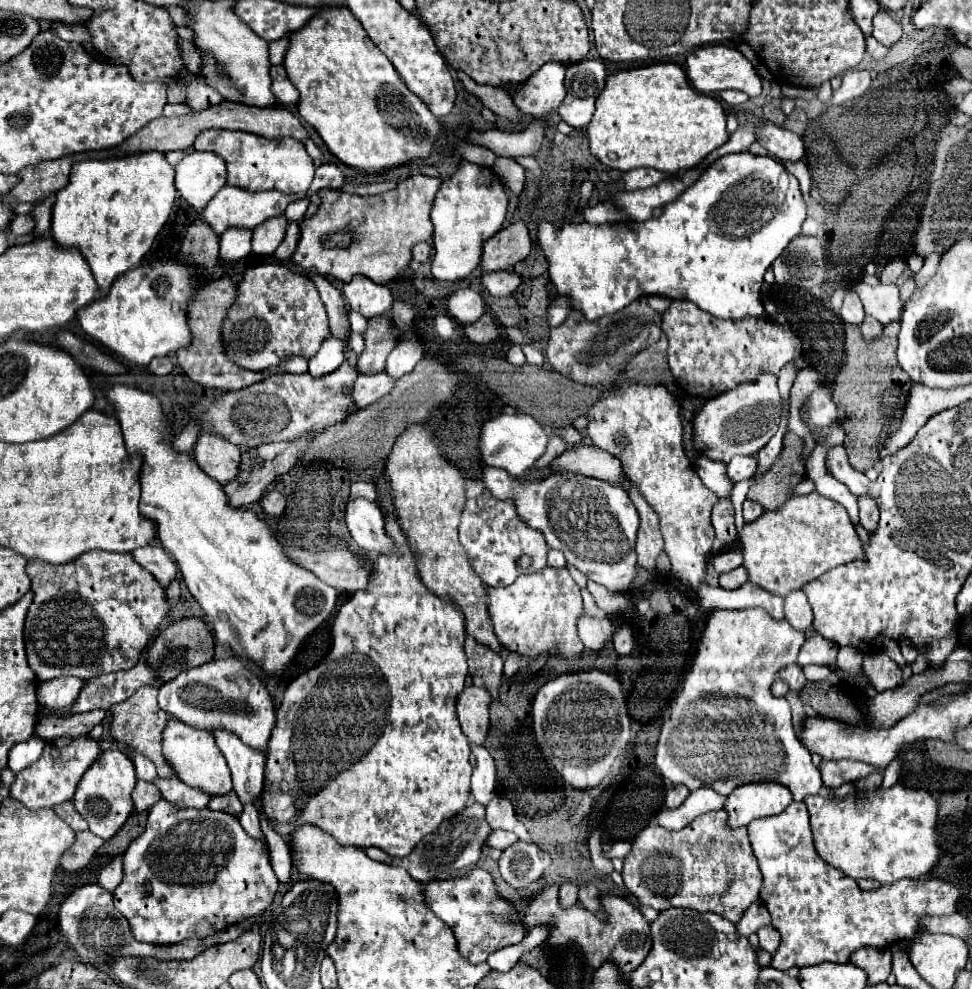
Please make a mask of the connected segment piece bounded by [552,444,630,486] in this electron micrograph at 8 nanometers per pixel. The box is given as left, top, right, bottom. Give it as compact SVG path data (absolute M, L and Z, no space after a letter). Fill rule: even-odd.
M590 444L580 446L572 452L566 452L564 456L558 456L552 462L552 468L558 472L574 472L590 478L600 478L614 486L622 486L624 482L630 484L628 476L622 472L618 458Z

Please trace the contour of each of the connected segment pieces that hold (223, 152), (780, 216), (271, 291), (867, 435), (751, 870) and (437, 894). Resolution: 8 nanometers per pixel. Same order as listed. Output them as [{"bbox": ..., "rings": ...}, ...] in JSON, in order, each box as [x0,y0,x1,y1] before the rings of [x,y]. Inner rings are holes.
[{"bbox":[196,130,314,194],"rings":[[[202,130],[198,134],[196,150],[212,150],[220,154],[228,164],[228,184],[248,188],[252,192],[260,190],[280,190],[284,194],[306,194],[314,178],[314,164],[308,156],[302,142],[284,138],[284,140],[268,140],[250,132],[234,132],[234,130]]]},{"bbox":[538,152,806,320],"rings":[[[738,152],[718,158],[678,200],[666,204],[658,218],[646,222],[626,220],[604,226],[588,222],[562,224],[560,228],[542,220],[538,226],[538,240],[548,258],[550,280],[558,294],[570,296],[574,310],[580,310],[588,320],[614,314],[632,300],[650,294],[666,296],[670,300],[692,300],[698,308],[716,318],[736,320],[764,316],[760,296],[764,272],[784,252],[790,240],[800,234],[804,218],[806,204],[798,180],[772,156]]]},{"bbox":[222,262,328,370],"rings":[[[266,262],[248,268],[238,290],[240,294],[222,326],[224,348],[234,364],[246,370],[266,370],[278,366],[288,354],[304,358],[314,356],[310,350],[316,350],[328,334],[328,316],[320,294],[308,276],[294,272],[284,264]]]},{"bbox":[832,322,912,472],"rings":[[[900,322],[884,326],[882,334],[868,342],[864,340],[858,324],[846,326],[846,362],[836,376],[832,400],[838,406],[838,424],[844,428],[844,448],[848,452],[850,466],[864,472],[880,462],[882,440],[898,428],[902,408],[912,382],[896,362],[896,336]]]},{"bbox":[622,810,762,922],"rings":[[[716,810],[698,816],[682,830],[666,830],[650,824],[632,844],[632,852],[624,858],[622,878],[626,888],[644,906],[662,912],[668,908],[690,908],[698,912],[714,912],[730,922],[738,922],[742,912],[758,900],[762,874],[750,852],[748,830],[728,828],[726,812]]]},{"bbox":[424,868,526,964],"rings":[[[474,868],[466,876],[456,876],[448,880],[430,880],[424,886],[424,896],[428,908],[452,928],[458,952],[470,964],[486,962],[488,954],[502,950],[510,944],[520,944],[522,938],[526,936],[516,910],[498,892],[494,878],[486,870]]]}]

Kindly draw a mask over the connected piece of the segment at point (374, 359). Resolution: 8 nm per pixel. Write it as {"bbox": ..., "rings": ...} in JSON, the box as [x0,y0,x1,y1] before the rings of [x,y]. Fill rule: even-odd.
{"bbox":[358,316,398,374],"rings":[[[374,316],[368,318],[368,328],[362,332],[364,336],[364,350],[358,356],[358,370],[360,374],[376,374],[386,368],[388,354],[398,346],[396,326],[390,316]]]}

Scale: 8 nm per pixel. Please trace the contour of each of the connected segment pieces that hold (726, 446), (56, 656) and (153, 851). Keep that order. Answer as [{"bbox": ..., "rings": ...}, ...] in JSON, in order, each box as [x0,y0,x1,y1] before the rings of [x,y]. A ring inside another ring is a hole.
[{"bbox":[694,372,782,464],"rings":[[[768,372],[758,376],[756,382],[740,384],[738,388],[710,398],[694,416],[694,446],[700,454],[726,464],[736,454],[758,454],[758,450],[764,448],[778,432],[780,416],[782,396],[778,390],[778,376]]]},{"bbox":[24,550,168,680],"rings":[[[94,550],[62,566],[30,560],[26,564],[26,572],[32,580],[34,600],[26,614],[24,642],[28,664],[38,680],[50,680],[58,676],[78,676],[88,680],[100,674],[130,670],[134,664],[138,664],[160,622],[168,616],[164,590],[154,580],[154,576],[132,558],[132,554]]]},{"bbox":[114,800,278,944],"rings":[[[158,800],[150,814],[146,830],[124,852],[124,880],[114,890],[114,906],[126,916],[138,942],[176,944],[186,938],[212,936],[230,924],[262,914],[270,908],[278,880],[262,842],[252,840],[240,826],[238,818],[204,810],[178,810],[166,800]]]}]

